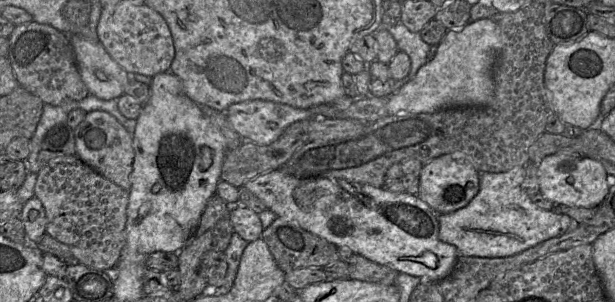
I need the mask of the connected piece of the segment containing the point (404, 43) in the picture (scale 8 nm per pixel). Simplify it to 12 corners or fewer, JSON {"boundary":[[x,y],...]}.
{"boundary":[[400,21],[386,28],[411,60],[409,74],[392,81],[393,95],[415,78],[431,45]]}

